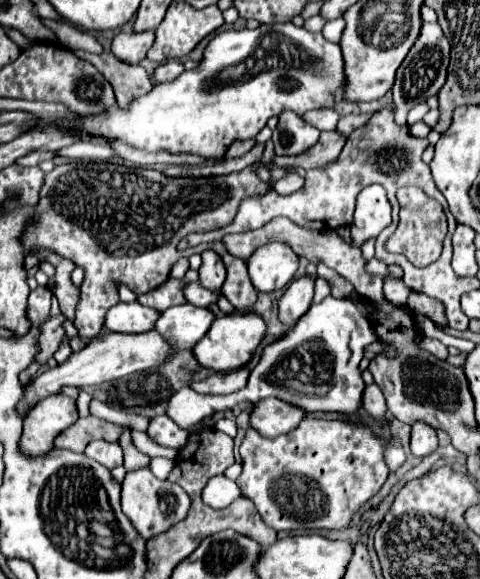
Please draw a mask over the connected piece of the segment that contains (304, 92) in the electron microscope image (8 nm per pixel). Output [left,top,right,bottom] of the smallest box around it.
[26,23,344,161]

